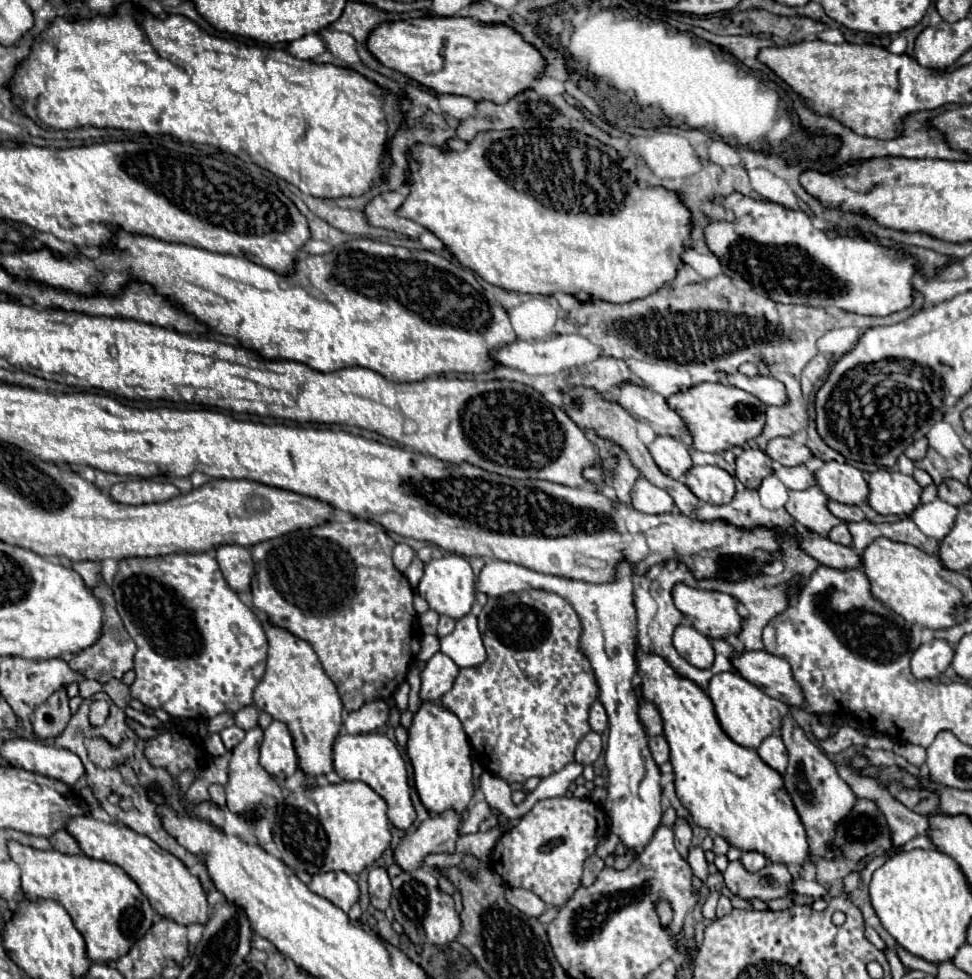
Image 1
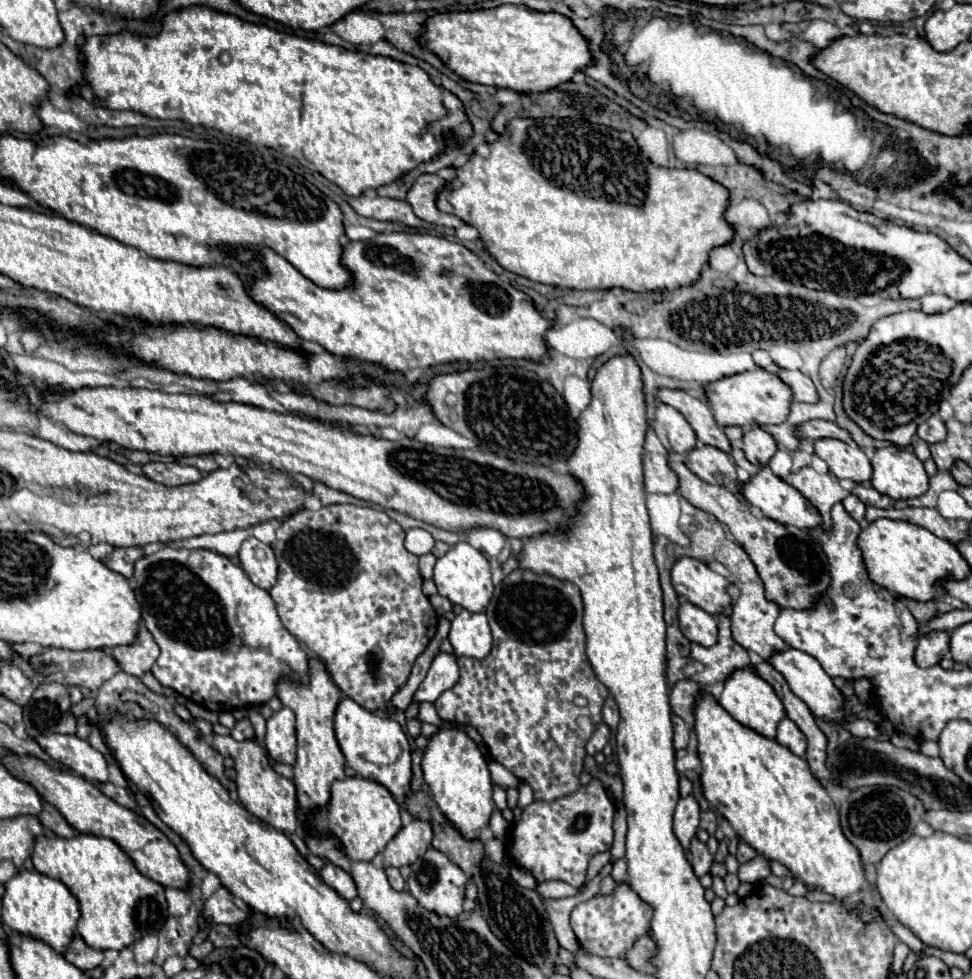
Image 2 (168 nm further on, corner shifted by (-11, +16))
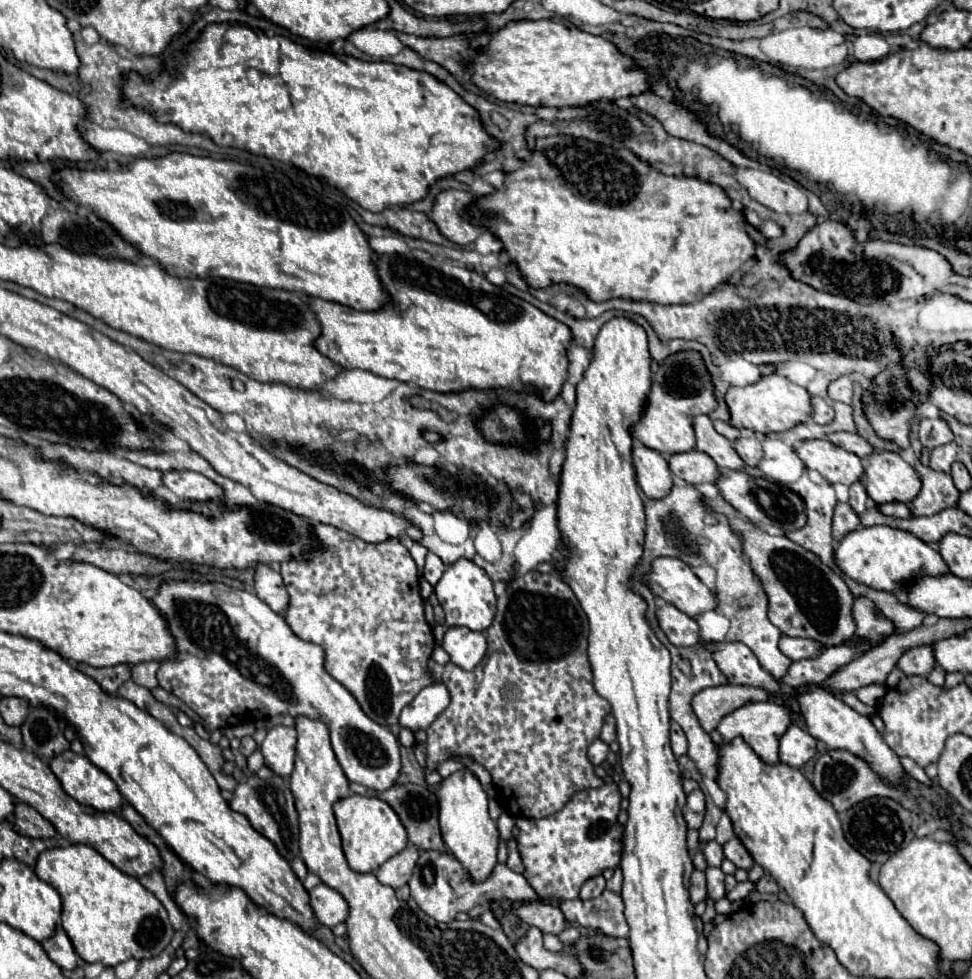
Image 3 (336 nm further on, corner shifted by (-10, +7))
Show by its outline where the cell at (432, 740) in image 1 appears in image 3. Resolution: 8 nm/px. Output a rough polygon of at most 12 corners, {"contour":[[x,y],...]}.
{"contour":[[469,769],[437,785],[441,835],[475,881],[497,863],[497,823]]}

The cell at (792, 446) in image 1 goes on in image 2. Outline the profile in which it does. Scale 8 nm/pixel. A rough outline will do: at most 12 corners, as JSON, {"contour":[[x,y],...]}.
{"contour":[[808,420],[798,426],[804,440],[838,438],[854,444],[848,430],[826,420]]}

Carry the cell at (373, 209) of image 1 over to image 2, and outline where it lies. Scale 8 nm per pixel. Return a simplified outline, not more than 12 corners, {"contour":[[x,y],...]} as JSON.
{"contour":[[422,174],[408,202],[414,214],[430,224],[460,228],[464,220],[436,206],[446,180]]}

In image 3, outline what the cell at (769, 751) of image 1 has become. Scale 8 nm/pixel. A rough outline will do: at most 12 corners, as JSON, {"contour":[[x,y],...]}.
{"contour":[[791,723],[781,737],[779,759],[803,767],[815,739]]}

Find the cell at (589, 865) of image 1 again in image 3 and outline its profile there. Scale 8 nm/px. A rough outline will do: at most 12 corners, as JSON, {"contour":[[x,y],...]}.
{"contour":[[609,889],[561,903],[569,921],[603,935],[629,933],[623,899]]}

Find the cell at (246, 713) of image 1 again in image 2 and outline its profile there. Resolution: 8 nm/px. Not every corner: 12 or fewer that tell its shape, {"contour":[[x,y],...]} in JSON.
{"contour":[[250,708],[248,718],[262,744],[266,720],[258,714],[258,708]]}

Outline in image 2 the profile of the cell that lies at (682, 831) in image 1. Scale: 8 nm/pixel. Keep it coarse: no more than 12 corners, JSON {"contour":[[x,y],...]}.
{"contour":[[692,840],[690,862],[696,876],[706,876],[712,854],[706,844]]}

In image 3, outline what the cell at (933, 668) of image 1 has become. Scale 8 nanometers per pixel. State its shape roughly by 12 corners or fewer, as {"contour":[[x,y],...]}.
{"contour":[[933,647],[903,653],[899,669],[905,675],[927,677],[935,667]]}

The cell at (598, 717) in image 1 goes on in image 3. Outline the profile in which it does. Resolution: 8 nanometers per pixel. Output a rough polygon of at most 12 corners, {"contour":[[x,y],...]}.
{"contour":[[605,717],[601,739],[615,741],[615,717]]}

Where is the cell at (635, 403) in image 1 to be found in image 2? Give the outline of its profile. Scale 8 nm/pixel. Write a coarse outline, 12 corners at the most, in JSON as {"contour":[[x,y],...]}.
{"contour":[[658,390],[682,412],[700,442],[730,454],[732,444],[706,402],[684,390]]}

